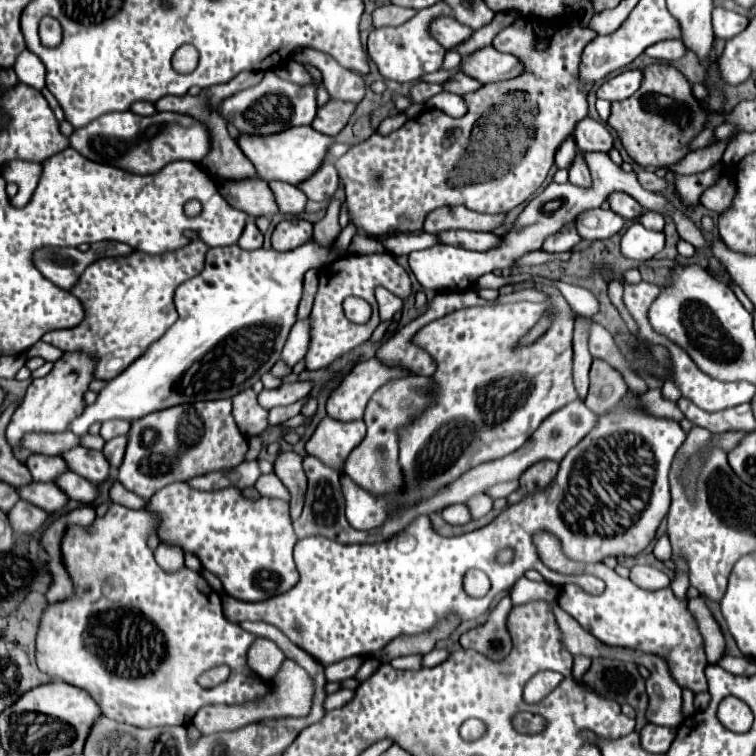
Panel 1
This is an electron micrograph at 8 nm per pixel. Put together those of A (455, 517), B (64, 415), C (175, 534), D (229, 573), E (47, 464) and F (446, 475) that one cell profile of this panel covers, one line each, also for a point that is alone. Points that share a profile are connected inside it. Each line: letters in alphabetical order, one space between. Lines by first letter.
A
B
C D
E
F

